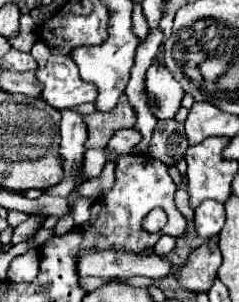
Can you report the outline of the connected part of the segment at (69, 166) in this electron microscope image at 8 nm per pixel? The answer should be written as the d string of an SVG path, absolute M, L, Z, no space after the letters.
M62 110L62 124L60 124L60 160L64 166L64 178L60 184L54 188L48 188L48 194L60 194L68 196L76 188L76 176L86 180L82 172L82 162L84 162L84 142L88 138L86 126L82 122L82 116L72 112L72 110Z

